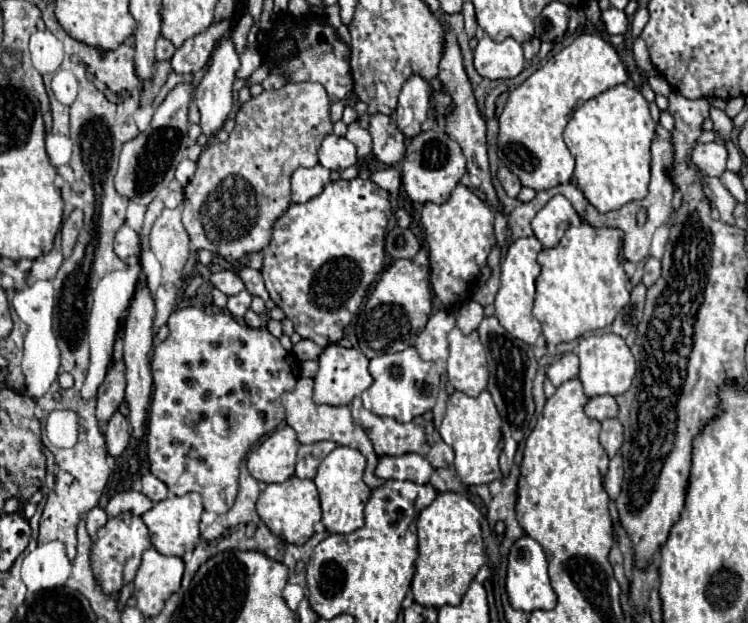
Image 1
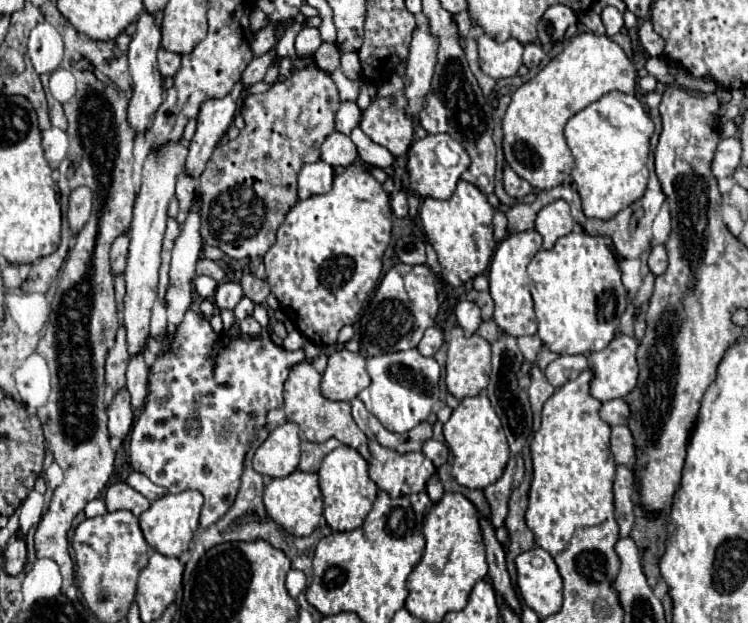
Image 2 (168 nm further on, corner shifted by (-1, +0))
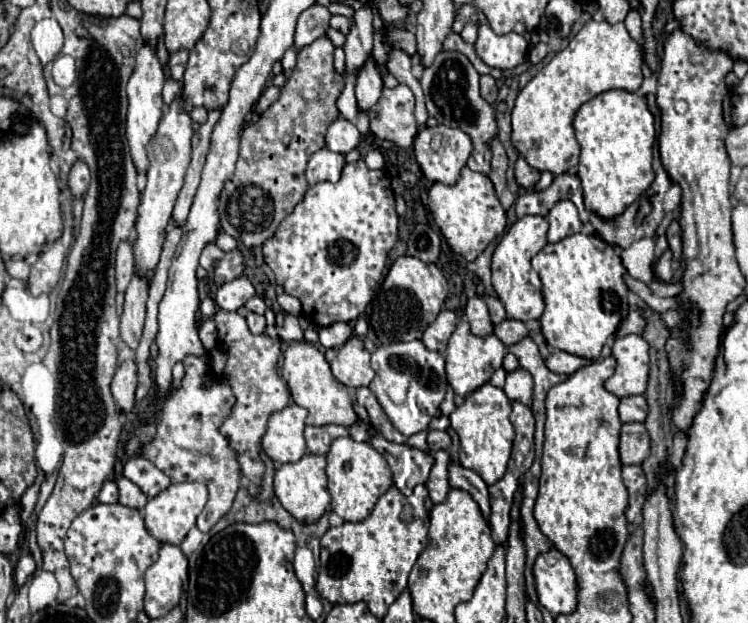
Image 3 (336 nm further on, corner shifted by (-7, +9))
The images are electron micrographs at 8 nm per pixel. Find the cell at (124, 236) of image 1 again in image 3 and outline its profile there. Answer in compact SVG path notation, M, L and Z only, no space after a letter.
M121 243L117 249L117 263L115 263L115 271L117 271L117 291L125 291L133 273L135 273L135 257L133 257L133 249L131 243Z

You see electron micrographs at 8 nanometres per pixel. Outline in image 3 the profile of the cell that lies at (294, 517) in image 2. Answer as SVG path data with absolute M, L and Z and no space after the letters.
M303 455L295 463L285 463L275 471L275 495L279 503L303 523L315 523L331 505L331 495L327 491L325 475L325 455Z

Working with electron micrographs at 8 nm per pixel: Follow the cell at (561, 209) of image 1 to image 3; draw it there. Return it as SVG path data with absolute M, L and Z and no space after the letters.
M559 201L547 215L549 231L547 231L547 241L555 243L561 241L569 235L575 235L581 231L581 219L577 215L577 209L571 201Z

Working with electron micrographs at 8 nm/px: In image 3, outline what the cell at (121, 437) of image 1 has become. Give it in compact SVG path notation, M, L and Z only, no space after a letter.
M133 359L123 361L111 381L111 393L121 411L131 411L135 403L135 387L137 387L137 365Z

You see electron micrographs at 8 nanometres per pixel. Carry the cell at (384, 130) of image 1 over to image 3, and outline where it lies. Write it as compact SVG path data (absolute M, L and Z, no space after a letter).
M407 85L395 89L383 89L381 99L369 109L371 131L385 141L393 141L397 147L407 149L417 135L417 121L413 117L415 97Z

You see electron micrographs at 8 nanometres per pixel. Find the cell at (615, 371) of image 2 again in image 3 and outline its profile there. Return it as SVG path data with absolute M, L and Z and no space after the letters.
M641 335L615 339L613 357L617 359L615 375L605 383L605 389L619 399L643 395L649 379L649 343Z

